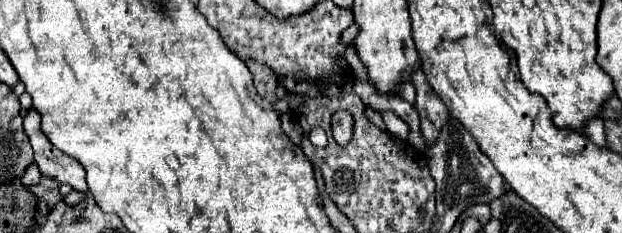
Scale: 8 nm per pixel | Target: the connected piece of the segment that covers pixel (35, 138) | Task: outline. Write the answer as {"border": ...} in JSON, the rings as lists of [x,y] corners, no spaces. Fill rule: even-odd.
{"border":[[[29,110],[27,116],[23,118],[23,130],[29,138],[29,144],[33,146],[35,152],[35,164],[39,166],[43,176],[55,178],[57,182],[71,184],[73,190],[87,194],[87,182],[85,182],[85,170],[83,166],[77,164],[75,158],[67,156],[59,148],[55,148],[47,136],[43,136],[41,126],[39,126],[39,112]]]}

